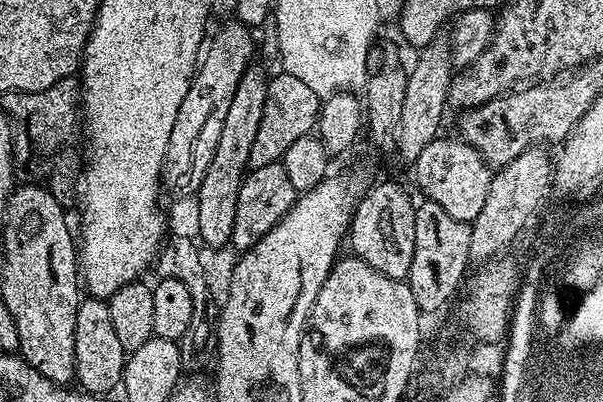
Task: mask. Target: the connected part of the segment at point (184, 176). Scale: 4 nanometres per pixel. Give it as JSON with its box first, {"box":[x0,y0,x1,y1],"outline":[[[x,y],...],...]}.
{"box":[162,19,257,195],"outline":[[[228,19],[223,26],[215,33],[215,38],[210,38],[209,44],[206,46],[205,52],[202,54],[201,60],[195,70],[195,75],[191,79],[189,91],[185,91],[185,99],[181,99],[181,107],[177,107],[177,123],[173,123],[173,131],[169,131],[169,147],[165,147],[165,159],[163,160],[163,176],[162,184],[167,185],[175,193],[191,193],[190,195],[198,194],[201,187],[201,179],[205,179],[205,171],[209,171],[209,163],[213,163],[213,151],[217,151],[217,138],[221,135],[221,127],[225,123],[225,115],[229,111],[229,103],[233,100],[233,95],[237,91],[237,83],[241,83],[241,79],[245,75],[245,71],[252,65],[257,57],[257,37],[252,30],[246,25],[242,25],[239,21]]]}

